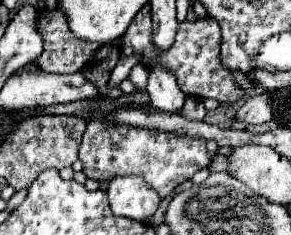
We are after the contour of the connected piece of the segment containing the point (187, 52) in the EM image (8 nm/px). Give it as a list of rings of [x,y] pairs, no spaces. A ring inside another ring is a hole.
[[[212,17],[200,19],[196,23],[180,23],[176,41],[170,51],[164,51],[162,61],[174,71],[178,85],[186,95],[194,95],[198,99],[212,97],[220,103],[234,103],[244,95],[244,91],[234,83],[230,71],[220,63],[220,27]]]

